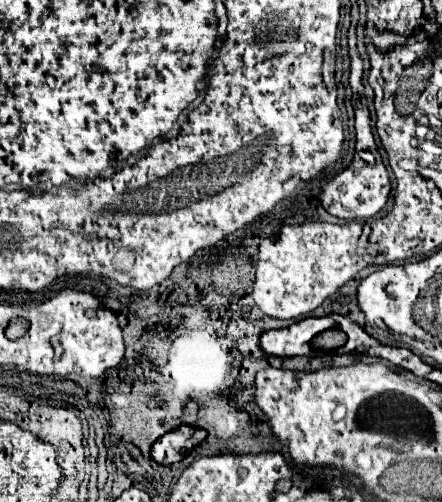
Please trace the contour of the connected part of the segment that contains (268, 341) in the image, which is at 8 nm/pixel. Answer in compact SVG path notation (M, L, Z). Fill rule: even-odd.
M312 318L294 322L290 328L260 334L260 350L268 356L312 356Z

